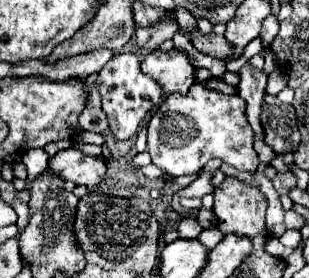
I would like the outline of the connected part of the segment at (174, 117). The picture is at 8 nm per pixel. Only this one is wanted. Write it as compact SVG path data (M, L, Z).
M196 82L188 90L188 94L166 96L166 100L160 104L160 108L156 110L156 114L152 116L152 120L148 124L148 154L152 156L152 164L166 170L170 176L186 176L186 174L200 172L208 160L220 158L222 162L232 164L238 170L256 172L260 160L252 148L254 132L248 126L248 120L244 118L244 106L246 106L246 102L240 96L222 94L218 90L204 86L202 82Z

